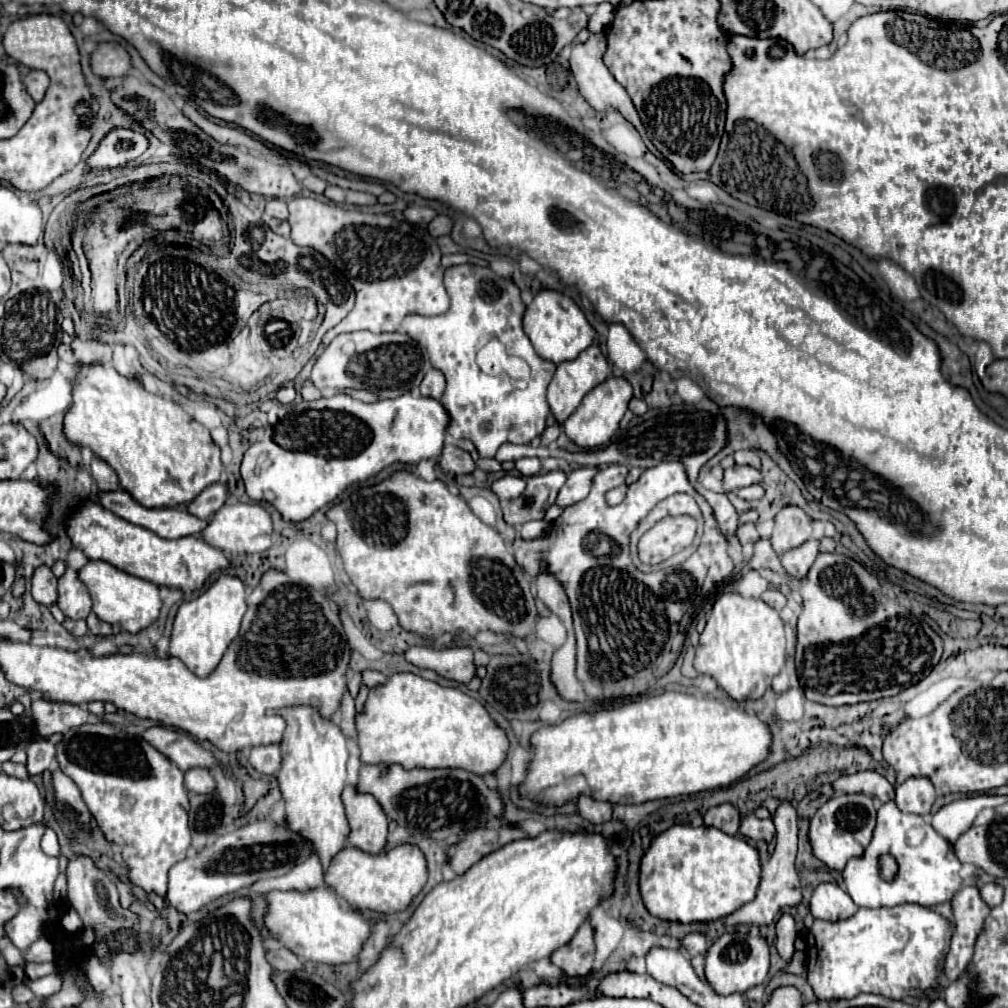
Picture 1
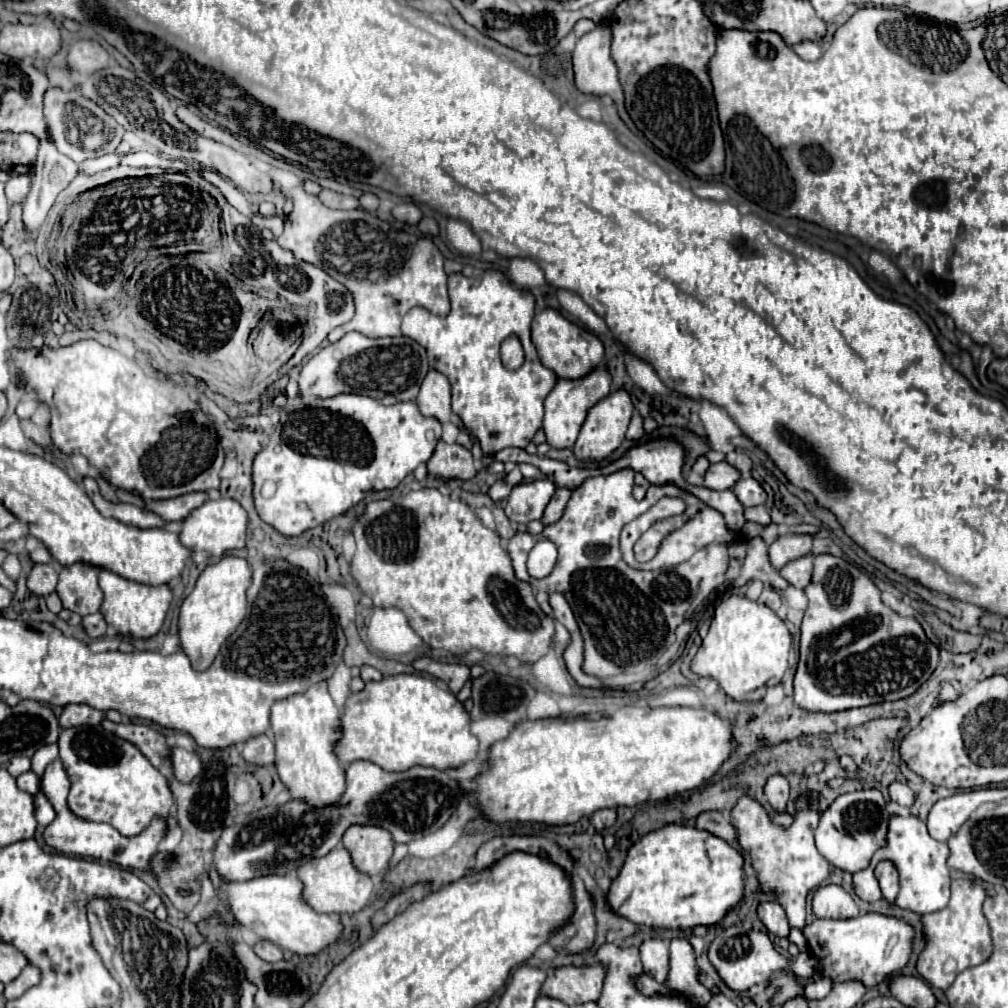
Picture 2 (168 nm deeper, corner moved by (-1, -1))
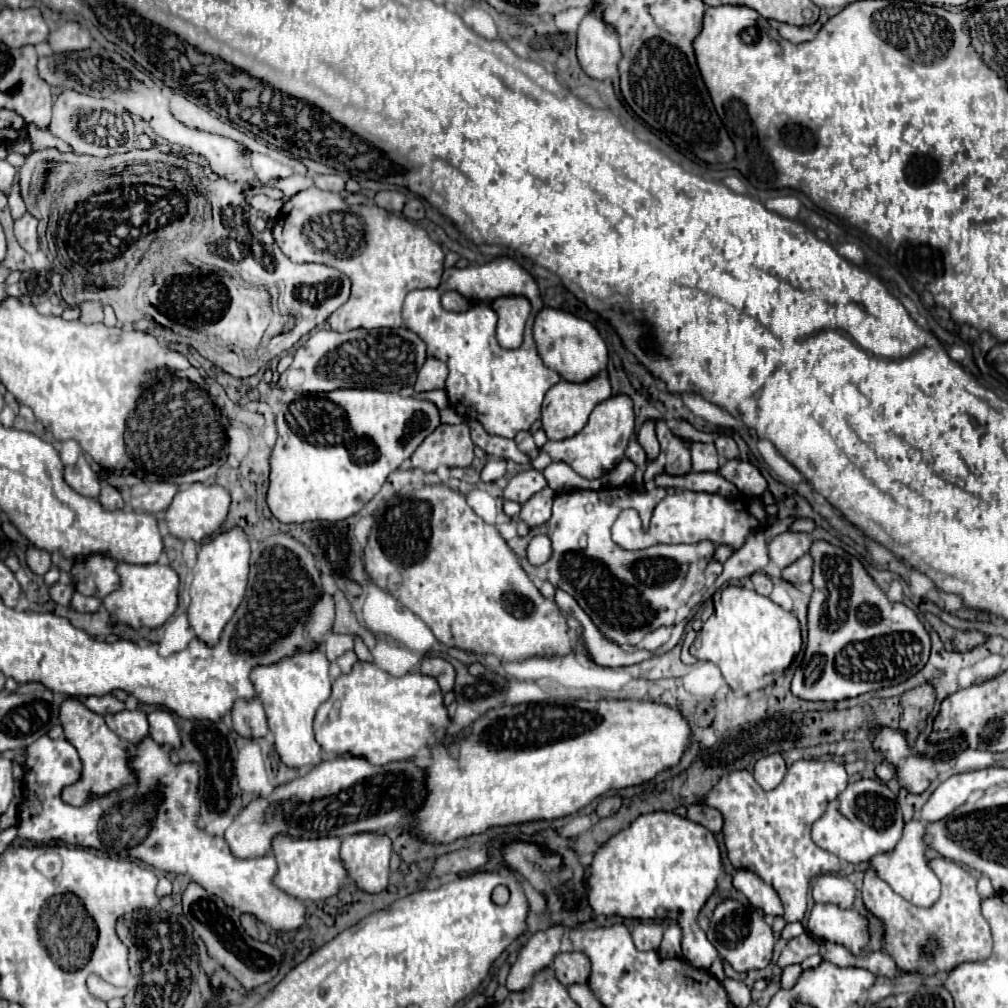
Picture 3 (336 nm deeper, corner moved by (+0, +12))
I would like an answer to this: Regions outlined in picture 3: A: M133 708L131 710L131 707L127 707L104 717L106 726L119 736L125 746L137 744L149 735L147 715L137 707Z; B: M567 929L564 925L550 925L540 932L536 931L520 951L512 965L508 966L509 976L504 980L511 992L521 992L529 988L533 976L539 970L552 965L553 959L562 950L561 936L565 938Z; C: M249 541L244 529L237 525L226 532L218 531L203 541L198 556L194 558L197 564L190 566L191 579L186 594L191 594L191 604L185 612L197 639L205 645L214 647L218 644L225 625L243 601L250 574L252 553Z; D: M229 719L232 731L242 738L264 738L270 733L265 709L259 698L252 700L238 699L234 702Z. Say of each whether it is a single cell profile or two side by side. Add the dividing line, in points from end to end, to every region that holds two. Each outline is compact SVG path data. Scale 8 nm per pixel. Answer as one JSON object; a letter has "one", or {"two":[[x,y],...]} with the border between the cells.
{"A":"one","B":"one","C":"one","D":"one"}

